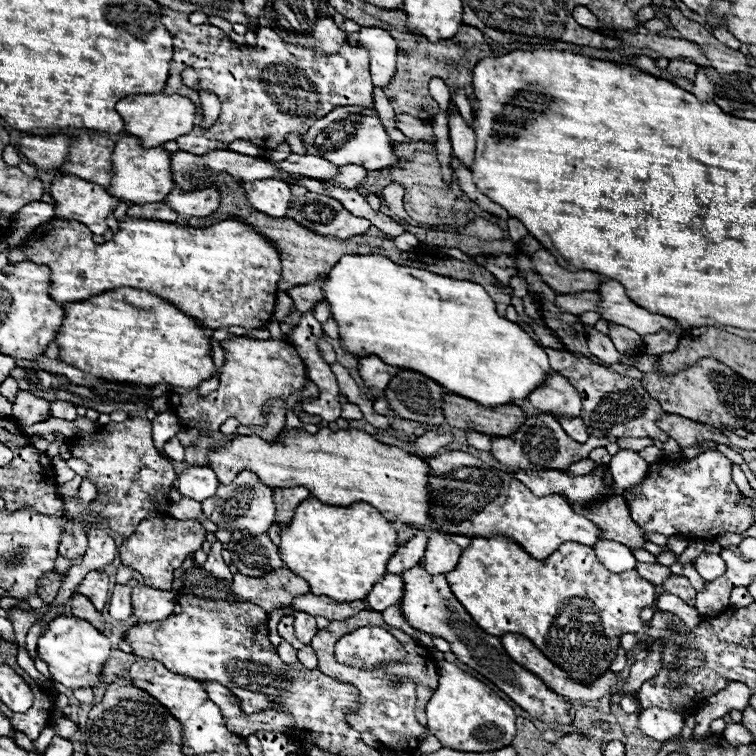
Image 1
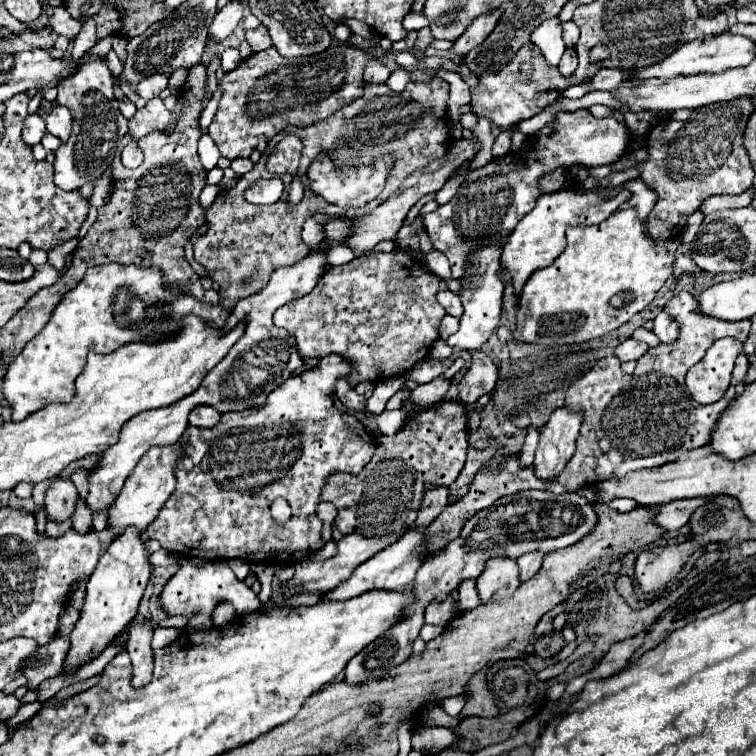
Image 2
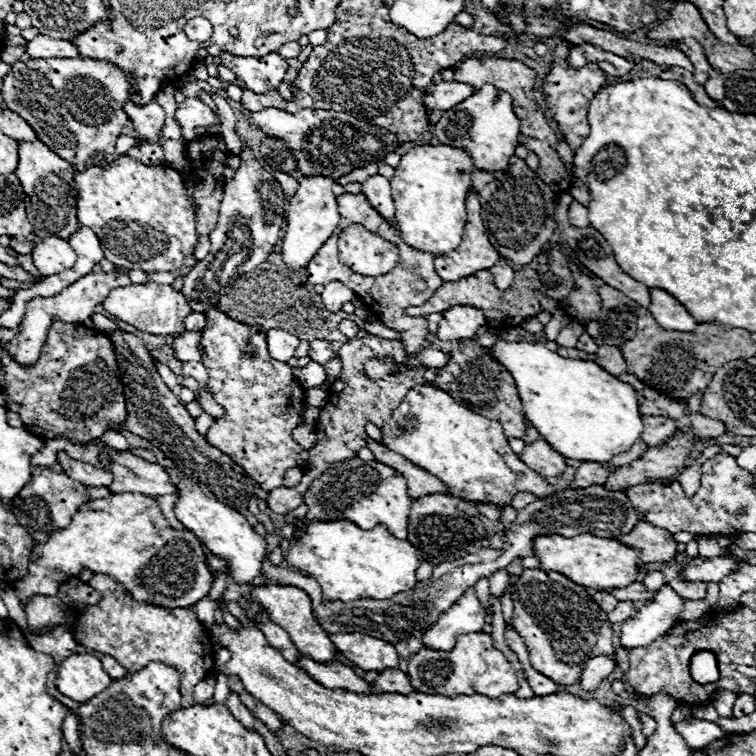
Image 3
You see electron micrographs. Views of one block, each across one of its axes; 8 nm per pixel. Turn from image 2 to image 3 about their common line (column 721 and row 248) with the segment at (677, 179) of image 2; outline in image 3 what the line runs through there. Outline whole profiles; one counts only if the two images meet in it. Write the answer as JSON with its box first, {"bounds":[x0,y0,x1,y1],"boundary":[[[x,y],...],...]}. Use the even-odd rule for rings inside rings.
{"bounds":[76,156,198,272],"boundary":[[[120,156],[114,166],[110,166],[108,170],[102,170],[98,166],[92,166],[92,168],[86,168],[84,172],[78,172],[78,178],[76,178],[76,186],[78,186],[78,224],[82,228],[92,228],[100,242],[102,242],[102,250],[104,250],[104,258],[110,260],[112,264],[116,266],[122,266],[122,268],[128,268],[128,270],[144,270],[144,272],[174,272],[174,270],[180,270],[184,266],[184,258],[186,256],[192,256],[194,254],[194,246],[196,246],[196,238],[198,238],[198,232],[196,232],[196,202],[188,198],[186,194],[186,188],[184,188],[184,182],[182,182],[182,176],[178,170],[170,168],[170,166],[144,166],[140,162],[136,162],[134,158],[130,156]]]}

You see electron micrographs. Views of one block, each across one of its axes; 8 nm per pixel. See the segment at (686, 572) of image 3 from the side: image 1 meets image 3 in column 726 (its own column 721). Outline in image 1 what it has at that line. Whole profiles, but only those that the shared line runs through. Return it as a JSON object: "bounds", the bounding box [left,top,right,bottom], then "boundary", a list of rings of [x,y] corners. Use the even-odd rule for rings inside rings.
{"bounds":[694,552,726,580],"boundary":[[[702,552],[702,554],[694,560],[694,568],[698,570],[698,574],[700,574],[704,580],[714,580],[714,578],[718,578],[718,576],[726,570],[726,564],[722,562],[720,554]]]}

